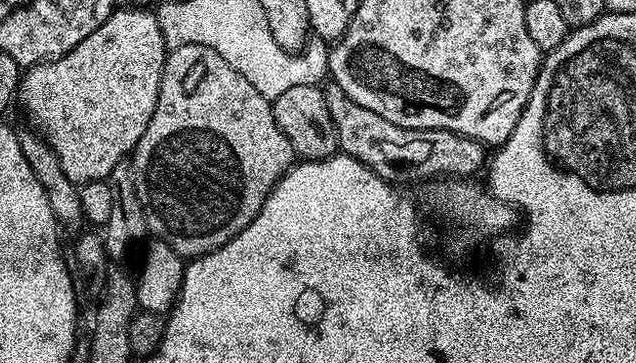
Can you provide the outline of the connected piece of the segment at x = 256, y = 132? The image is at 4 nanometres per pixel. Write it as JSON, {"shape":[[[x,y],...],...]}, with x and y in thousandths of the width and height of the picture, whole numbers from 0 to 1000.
{"shape":[[[289,124],[280,135],[264,138],[256,185],[256,218],[250,240],[250,284],[244,284],[244,317],[237,317],[237,339],[231,339],[231,361],[225,361],[225,383],[219,383],[219,394],[209,408],[206,424],[212,526],[219,537],[225,592],[231,603],[231,625],[245,661],[275,680],[278,700],[292,713],[318,708],[322,697],[351,680],[365,653],[376,647],[376,636],[382,636],[382,625],[388,625],[395,603],[407,592],[420,537],[436,512],[436,496],[450,471],[459,466],[462,452],[461,408],[451,372],[445,372],[439,339],[432,339],[428,287],[418,267],[407,262],[407,251],[401,251],[401,240],[395,240],[395,229],[388,229],[388,218],[382,218],[382,207],[376,207],[369,185],[358,179],[346,152],[338,152],[332,129]]]}

